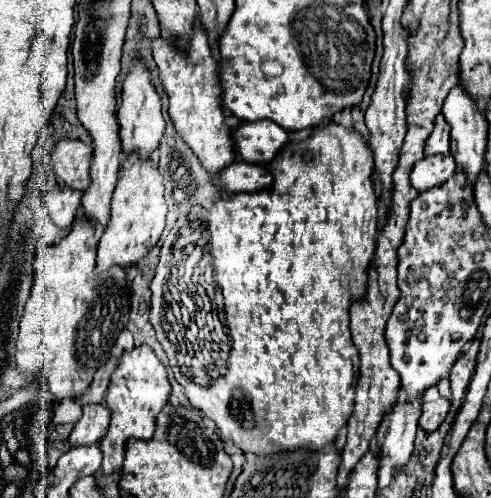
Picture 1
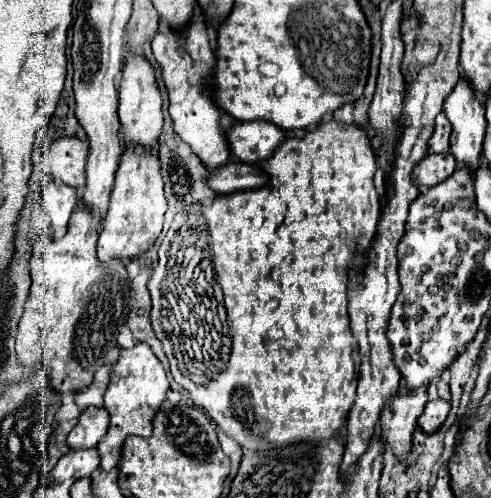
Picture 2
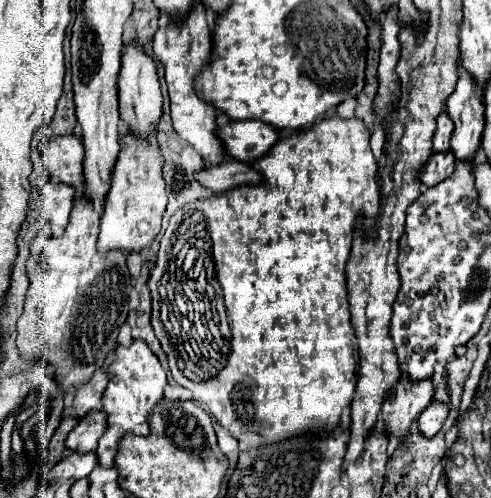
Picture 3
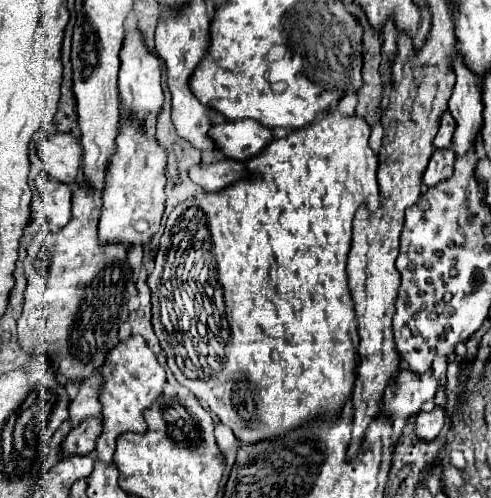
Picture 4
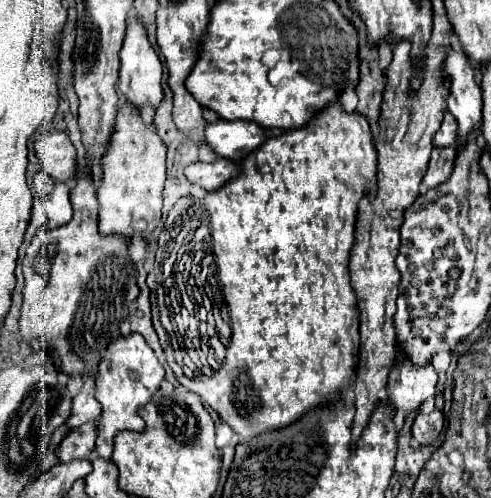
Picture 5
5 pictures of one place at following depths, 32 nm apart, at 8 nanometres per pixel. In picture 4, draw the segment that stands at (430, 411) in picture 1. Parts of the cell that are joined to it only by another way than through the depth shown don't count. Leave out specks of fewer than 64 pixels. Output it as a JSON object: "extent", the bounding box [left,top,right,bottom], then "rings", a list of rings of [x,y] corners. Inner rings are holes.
{"extent":[416,408,446,440],"rings":[[[434,408],[432,412],[420,412],[416,416],[416,438],[418,440],[434,440],[446,420],[446,412],[444,408]]]}

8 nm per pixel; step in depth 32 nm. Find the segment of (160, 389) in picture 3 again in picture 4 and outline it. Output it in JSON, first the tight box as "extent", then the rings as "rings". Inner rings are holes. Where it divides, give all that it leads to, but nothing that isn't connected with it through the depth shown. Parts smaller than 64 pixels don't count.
{"extent":[96,336,166,464],"rings":[[[130,336],[108,350],[106,362],[100,368],[102,388],[98,400],[102,402],[102,434],[96,440],[96,454],[102,462],[110,464],[116,448],[116,438],[124,432],[146,432],[142,412],[160,396],[166,372],[142,336]]]}

